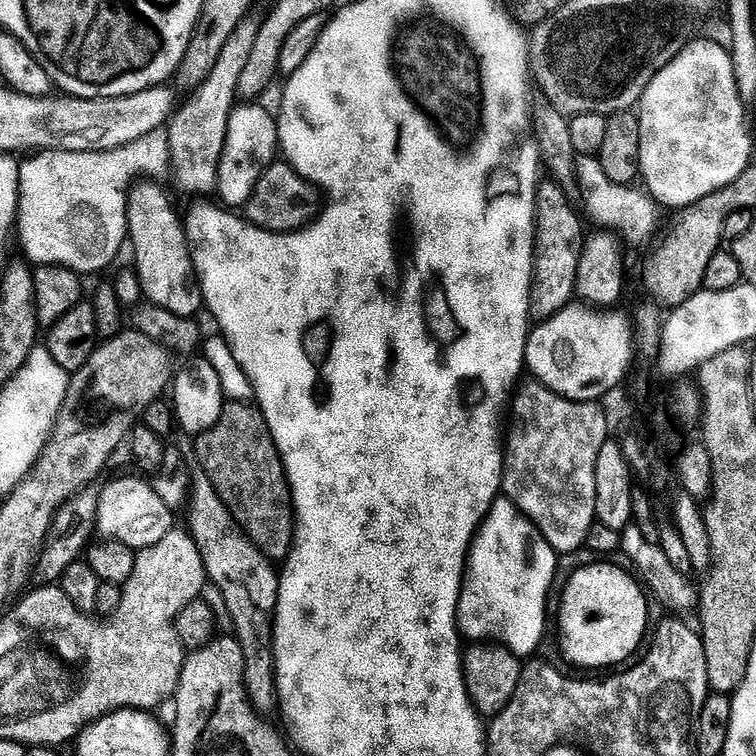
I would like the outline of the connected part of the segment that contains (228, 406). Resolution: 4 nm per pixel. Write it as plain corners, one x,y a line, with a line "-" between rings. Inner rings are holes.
225,403
218,422
210,430
195,437
196,461
210,478
214,490
224,505
228,507
236,525
247,540
265,554
272,554
276,548
276,536
282,543
291,545
294,540
294,509
292,507
292,489
288,487
288,474
278,454
278,446
266,426
266,418
255,403

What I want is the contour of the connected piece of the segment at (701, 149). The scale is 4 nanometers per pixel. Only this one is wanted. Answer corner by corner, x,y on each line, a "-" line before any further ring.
697,38
656,75
646,86
638,105
640,117
640,175
643,187
656,200
677,210
691,208
700,199
730,186
753,163
752,136
748,133
745,97
735,80
731,51
715,44
712,38

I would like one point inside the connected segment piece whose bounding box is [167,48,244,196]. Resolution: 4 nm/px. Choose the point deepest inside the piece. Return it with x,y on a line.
197,131

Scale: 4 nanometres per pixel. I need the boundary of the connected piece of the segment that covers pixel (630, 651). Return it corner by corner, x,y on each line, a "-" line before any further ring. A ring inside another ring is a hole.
588,564
569,578
560,596
560,648
570,663
607,670
641,651
650,632
648,600
641,581
628,572
612,564

